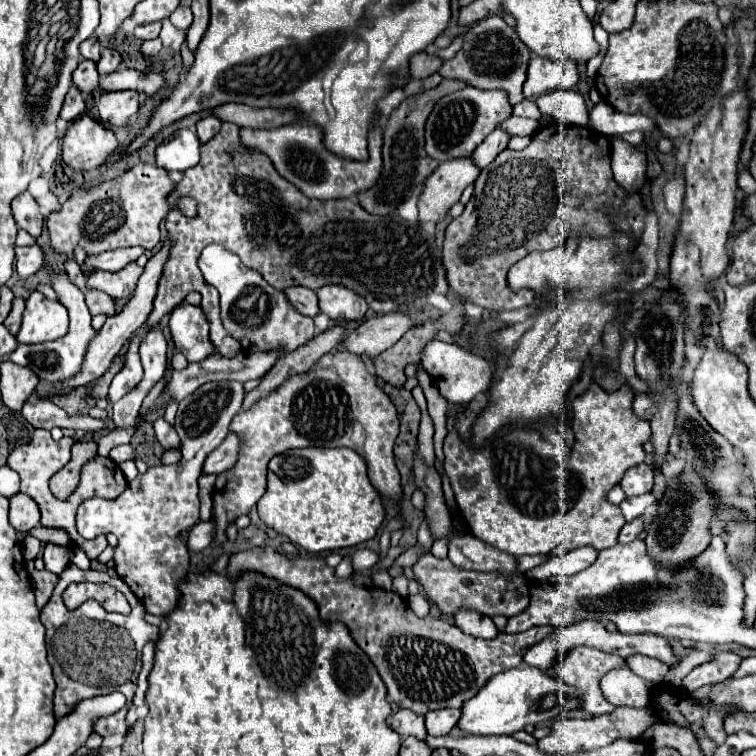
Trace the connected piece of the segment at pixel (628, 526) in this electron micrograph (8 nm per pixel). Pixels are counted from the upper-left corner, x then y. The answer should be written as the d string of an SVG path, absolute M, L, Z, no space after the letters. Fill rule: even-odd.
M640 516L640 518L636 518L636 520L632 520L632 522L626 522L626 524L624 524L624 528L622 528L622 532L620 532L618 542L620 542L620 544L630 544L632 540L636 540L636 538L638 538L638 534L640 534L642 530L644 530L642 516Z

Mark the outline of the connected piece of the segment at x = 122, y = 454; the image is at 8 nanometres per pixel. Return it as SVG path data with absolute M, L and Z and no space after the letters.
M122 444L122 446L112 448L108 456L110 456L114 462L124 462L124 460L132 460L132 458L134 458L134 450L130 448L130 444Z

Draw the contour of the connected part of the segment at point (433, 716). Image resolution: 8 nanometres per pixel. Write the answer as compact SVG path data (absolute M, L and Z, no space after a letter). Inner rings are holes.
M452 708L432 710L424 718L426 718L426 730L430 736L444 736L456 726L460 718L460 710L452 710Z

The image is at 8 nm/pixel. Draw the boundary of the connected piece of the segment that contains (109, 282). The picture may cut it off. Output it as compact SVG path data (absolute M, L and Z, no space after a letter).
M130 262L128 266L124 266L118 272L98 270L96 274L92 274L88 278L90 288L98 288L112 298L126 298L126 300L132 296L136 282L138 282L138 264L136 262Z

